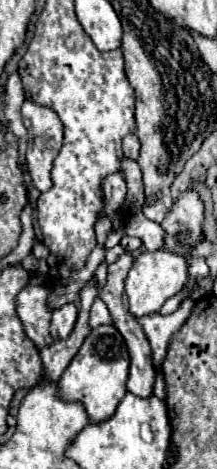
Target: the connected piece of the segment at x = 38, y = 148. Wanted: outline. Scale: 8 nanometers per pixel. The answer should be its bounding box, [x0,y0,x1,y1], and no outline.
[22,100,62,192]

